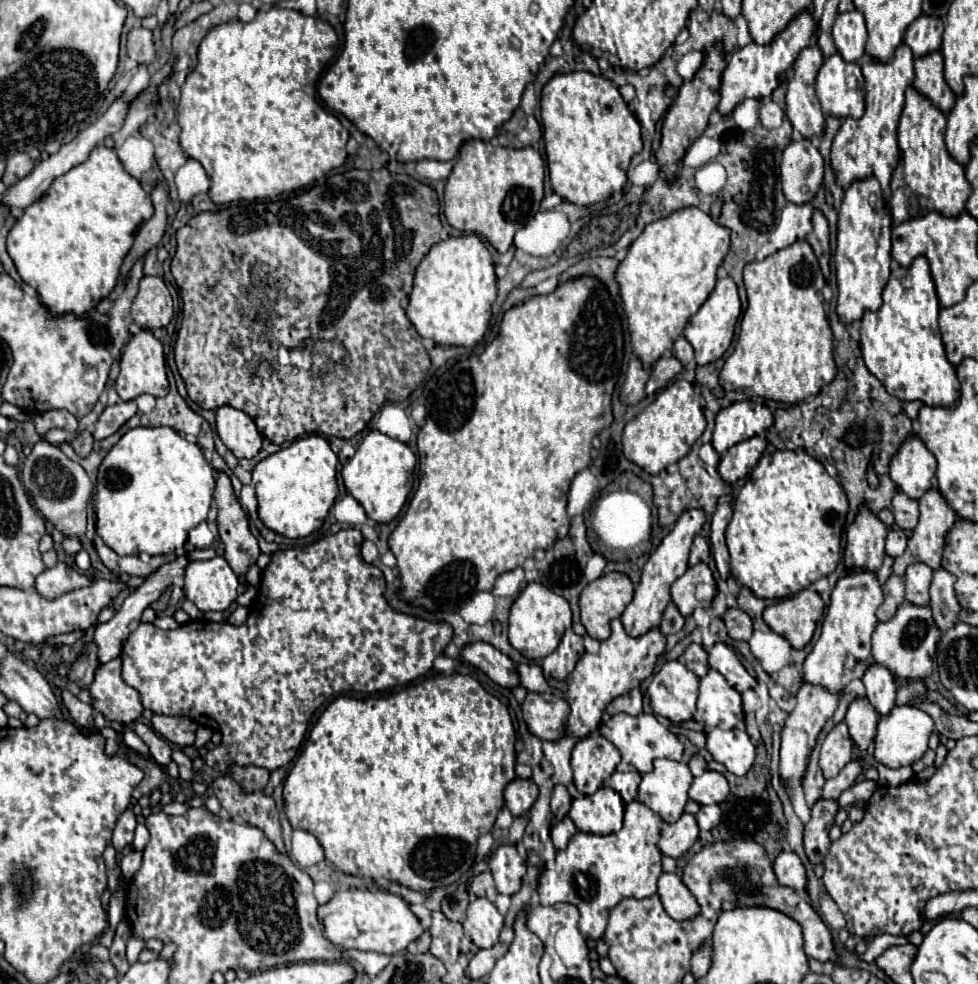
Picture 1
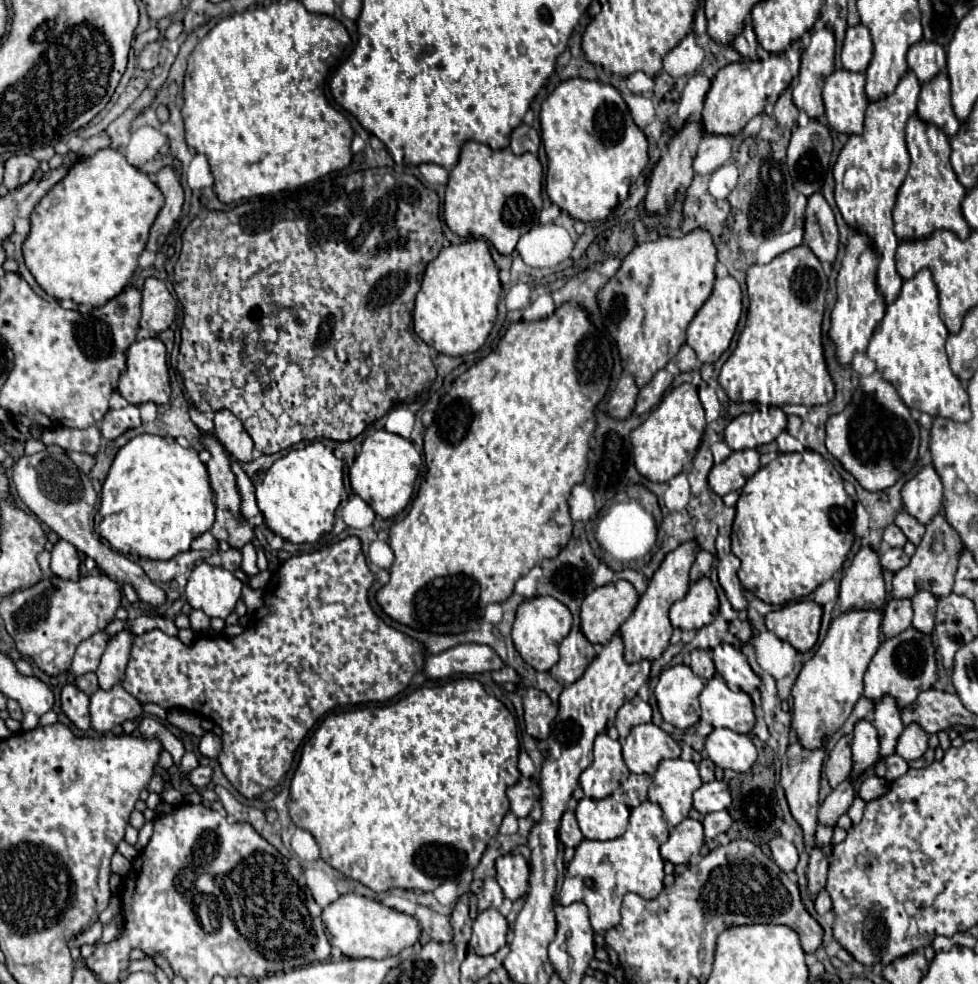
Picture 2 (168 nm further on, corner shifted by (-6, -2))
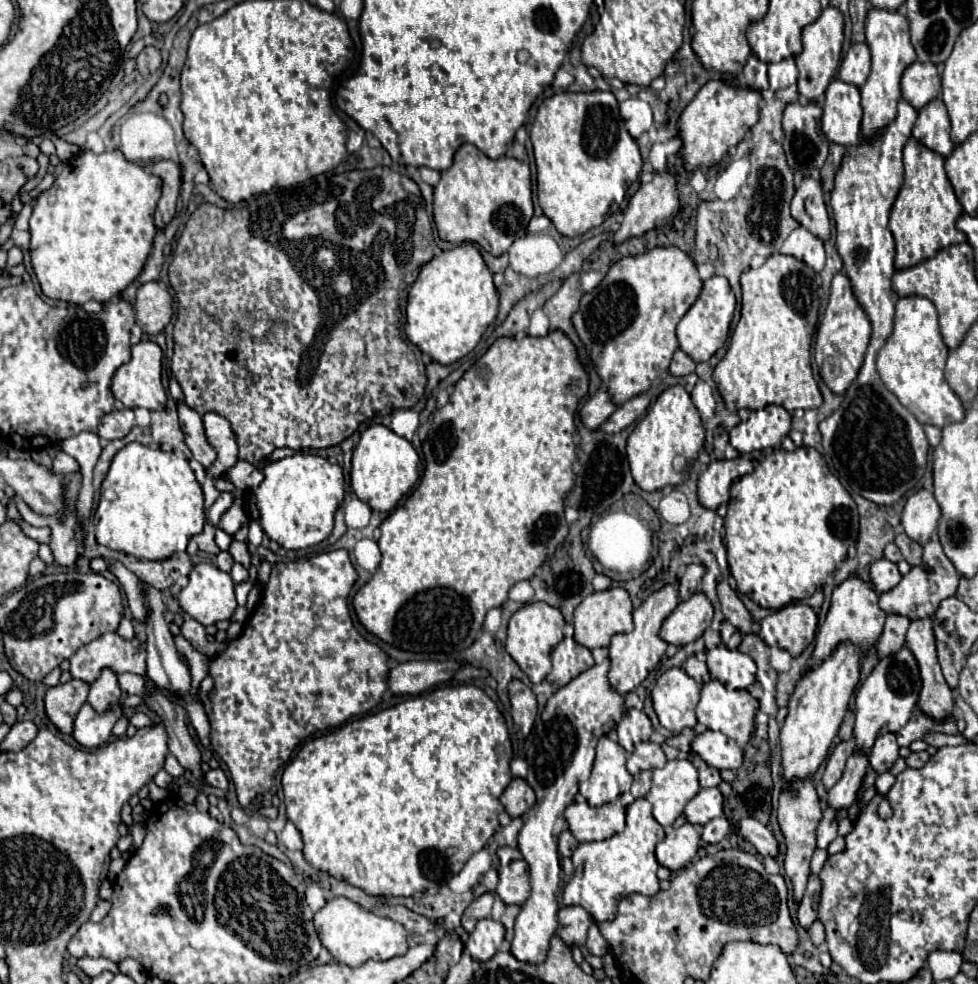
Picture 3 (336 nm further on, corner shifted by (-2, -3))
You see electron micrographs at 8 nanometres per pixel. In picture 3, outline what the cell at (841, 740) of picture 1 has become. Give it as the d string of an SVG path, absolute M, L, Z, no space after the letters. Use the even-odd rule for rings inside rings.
M854 740L850 742L840 742L834 752L830 754L828 762L826 762L826 770L824 770L824 776L822 776L822 782L826 786L826 790L830 790L840 778L842 778L842 772L844 772L844 766L846 766L846 760L848 756L854 752Z

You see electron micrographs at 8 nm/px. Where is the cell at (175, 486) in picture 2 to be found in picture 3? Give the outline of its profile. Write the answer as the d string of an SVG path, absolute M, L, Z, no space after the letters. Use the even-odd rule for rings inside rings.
M138 442L126 444L114 456L110 470L102 482L102 498L94 516L98 520L95 527L98 544L144 560L164 560L174 552L184 552L188 540L200 534L206 524L202 488L192 468L188 466L188 460L176 456L174 452L162 452L160 448L148 448Z

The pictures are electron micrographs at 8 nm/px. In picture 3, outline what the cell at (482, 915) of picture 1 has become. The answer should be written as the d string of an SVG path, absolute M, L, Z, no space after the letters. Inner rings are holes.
M480 920L474 932L468 936L464 950L478 962L490 960L504 940L504 926L494 920Z

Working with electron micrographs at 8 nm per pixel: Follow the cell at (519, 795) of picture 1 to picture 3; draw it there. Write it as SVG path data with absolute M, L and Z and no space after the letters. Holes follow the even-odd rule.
M512 778L508 788L504 790L504 794L500 796L500 802L504 804L510 818L518 818L528 808L532 808L532 804L536 802L536 796L524 778Z

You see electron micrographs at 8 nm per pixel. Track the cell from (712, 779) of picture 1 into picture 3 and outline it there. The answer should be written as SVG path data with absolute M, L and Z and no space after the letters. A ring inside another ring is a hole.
M718 788L700 790L684 808L684 816L690 824L708 824L710 820L722 816L722 794Z

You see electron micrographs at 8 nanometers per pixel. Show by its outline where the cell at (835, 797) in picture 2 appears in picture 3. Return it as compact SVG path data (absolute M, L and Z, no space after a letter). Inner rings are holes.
M824 808L824 818L822 818L822 822L818 824L818 830L816 830L818 832L818 844L816 844L816 848L826 850L828 844L838 836L836 828L838 828L838 824L836 824L836 812L830 810L830 808Z

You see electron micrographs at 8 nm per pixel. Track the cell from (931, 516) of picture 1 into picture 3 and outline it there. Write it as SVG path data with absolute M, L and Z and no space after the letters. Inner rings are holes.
M936 536L924 546L924 560L920 568L912 568L896 588L892 588L890 592L884 592L880 596L880 608L886 614L900 614L906 616L908 620L920 620L920 618L932 618L940 606L940 602L948 596L956 594L958 588L958 572L956 568L952 568L952 562L944 556L940 542L936 540Z

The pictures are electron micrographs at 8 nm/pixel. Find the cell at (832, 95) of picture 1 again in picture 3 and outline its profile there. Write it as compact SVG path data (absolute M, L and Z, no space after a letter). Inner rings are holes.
M832 80L826 90L824 114L822 114L822 132L834 144L854 148L860 138L860 90L842 80Z

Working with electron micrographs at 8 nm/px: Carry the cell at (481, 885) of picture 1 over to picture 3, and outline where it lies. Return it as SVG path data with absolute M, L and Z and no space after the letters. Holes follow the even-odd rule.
M490 892L482 894L480 898L476 898L476 900L466 908L466 912L462 914L462 928L470 934L470 932L474 930L474 926L476 926L478 920L482 920L482 918L490 918L492 904L494 904L494 898L492 898Z

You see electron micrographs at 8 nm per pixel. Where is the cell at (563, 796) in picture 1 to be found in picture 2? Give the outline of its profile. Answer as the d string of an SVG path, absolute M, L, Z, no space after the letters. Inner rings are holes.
M566 809L564 815L562 815L562 821L560 821L560 831L558 831L562 843L566 847L576 847L584 837L578 829L578 823L576 823L576 817L574 817L574 811Z

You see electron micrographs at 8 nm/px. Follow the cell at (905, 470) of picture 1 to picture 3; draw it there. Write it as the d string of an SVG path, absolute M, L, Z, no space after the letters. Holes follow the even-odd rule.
M918 490L908 496L904 512L902 512L902 528L904 532L924 546L936 532L936 524L940 518L940 506L932 492Z

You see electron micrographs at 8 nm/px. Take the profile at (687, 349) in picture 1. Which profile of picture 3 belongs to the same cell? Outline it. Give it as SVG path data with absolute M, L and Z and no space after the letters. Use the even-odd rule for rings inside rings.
M676 350L674 352L674 358L672 358L672 364L670 364L670 374L672 376L686 376L686 374L692 374L696 368L694 360L684 354L682 350Z

